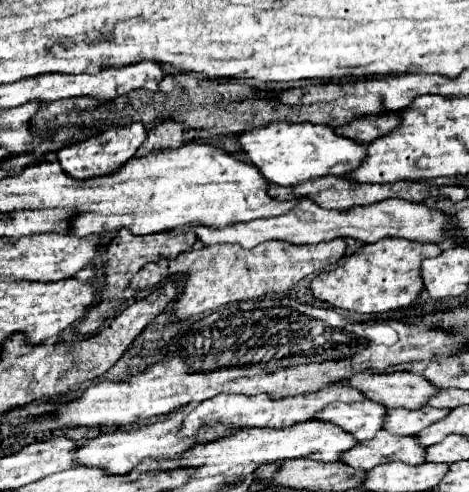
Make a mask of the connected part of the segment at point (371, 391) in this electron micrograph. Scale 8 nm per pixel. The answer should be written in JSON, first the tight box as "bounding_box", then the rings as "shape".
{"bounding_box":[346,373,436,409],"shape":[[[356,373],[346,379],[348,385],[358,389],[366,399],[384,405],[386,409],[420,409],[436,393],[436,387],[430,385],[418,373]]]}

